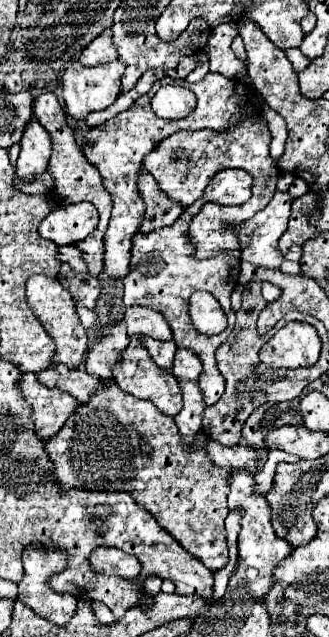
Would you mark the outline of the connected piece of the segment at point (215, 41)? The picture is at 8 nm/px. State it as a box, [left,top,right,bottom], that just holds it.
[205,23,247,79]

